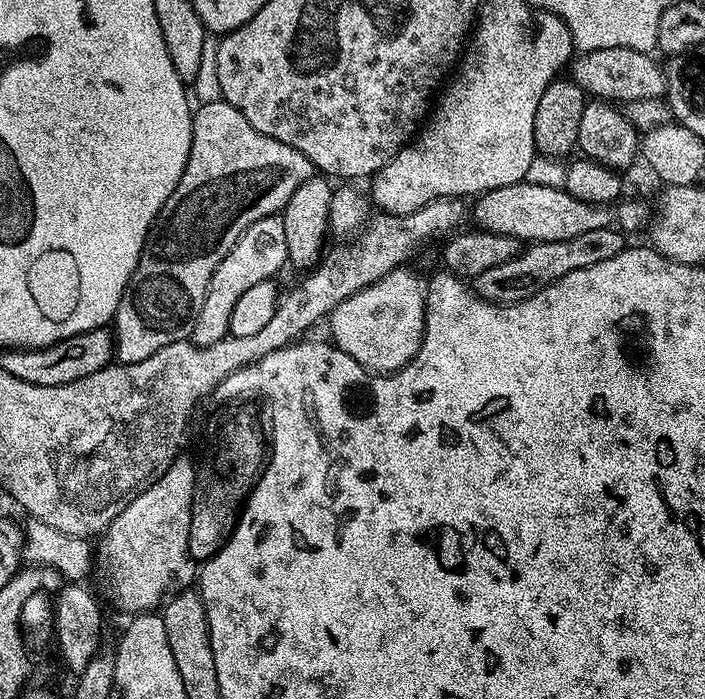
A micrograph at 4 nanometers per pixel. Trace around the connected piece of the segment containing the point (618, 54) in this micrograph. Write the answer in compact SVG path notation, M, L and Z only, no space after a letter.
M610 46L610 50L580 52L571 61L570 78L589 97L609 102L663 97L667 89L666 77L659 63L656 64L652 58L649 53L630 50L626 46Z

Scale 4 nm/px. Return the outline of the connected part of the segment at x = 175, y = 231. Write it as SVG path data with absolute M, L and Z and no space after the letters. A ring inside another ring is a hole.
M222 98L214 102L200 104L192 114L190 154L186 166L182 170L182 178L178 178L178 186L174 186L170 198L166 198L162 210L156 215L156 221L152 223L152 229L149 230L148 237L144 240L144 249L140 252L134 274L118 302L118 310L114 317L115 359L122 364L142 362L146 358L150 358L150 354L162 350L162 346L170 346L170 342L189 339L194 330L196 315L202 310L202 302L206 302L210 278L214 274L214 270L218 270L218 262L222 262L222 258L226 258L226 254L230 254L230 250L236 245L238 238L242 238L242 234L250 226L254 226L254 222L267 216L283 213L286 202L290 202L290 198L294 195L294 190L298 190L298 186L302 186L302 182L306 182L312 175L314 175L314 169L306 158L306 154L294 150L294 146L286 146L286 142L278 142L274 138L254 130L254 126L250 126L250 122L246 122L246 118L242 118L242 114L238 114L238 110L234 110L234 106L230 106Z

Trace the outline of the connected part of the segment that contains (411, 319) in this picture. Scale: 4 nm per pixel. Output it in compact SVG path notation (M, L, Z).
M408 266L394 268L387 272L378 282L358 290L350 298L346 298L327 317L326 325L332 331L331 343L341 348L354 362L358 362L367 372L373 374L391 374L404 368L418 354L424 337L424 315L428 309L426 303L426 284L416 272L411 272Z

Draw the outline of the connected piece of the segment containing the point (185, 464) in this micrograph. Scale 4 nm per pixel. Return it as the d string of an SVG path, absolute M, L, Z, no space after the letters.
M181 454L177 456L175 462L170 466L170 470L166 470L166 474L162 478L158 478L158 482L154 482L154 486L150 486L146 490L142 490L142 494L138 494L138 498L134 498L134 502L130 502L130 506L126 506L126 510L122 510L122 514L118 514L118 518L114 518L114 522L110 522L110 526L99 537L98 543L94 548L94 564L97 569L101 568L104 571L104 576L108 579L108 588L112 591L112 600L127 614L139 614L141 612L150 612L159 609L163 605L166 597L173 591L184 590L189 587L188 584L197 579L198 564L192 560L187 550L187 539L190 531L190 516L191 516L191 502L192 495L195 490L196 482L196 467L195 463L190 462L186 458L187 455Z

